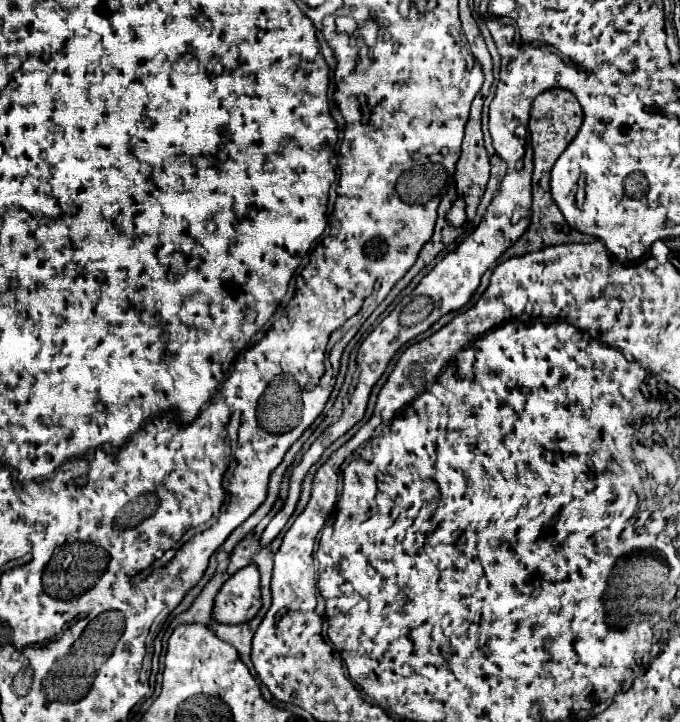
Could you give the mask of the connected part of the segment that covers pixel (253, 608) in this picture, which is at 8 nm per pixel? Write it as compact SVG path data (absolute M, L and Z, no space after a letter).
M250 565L222 586L214 601L214 616L224 624L242 624L252 619L261 605L260 574Z

